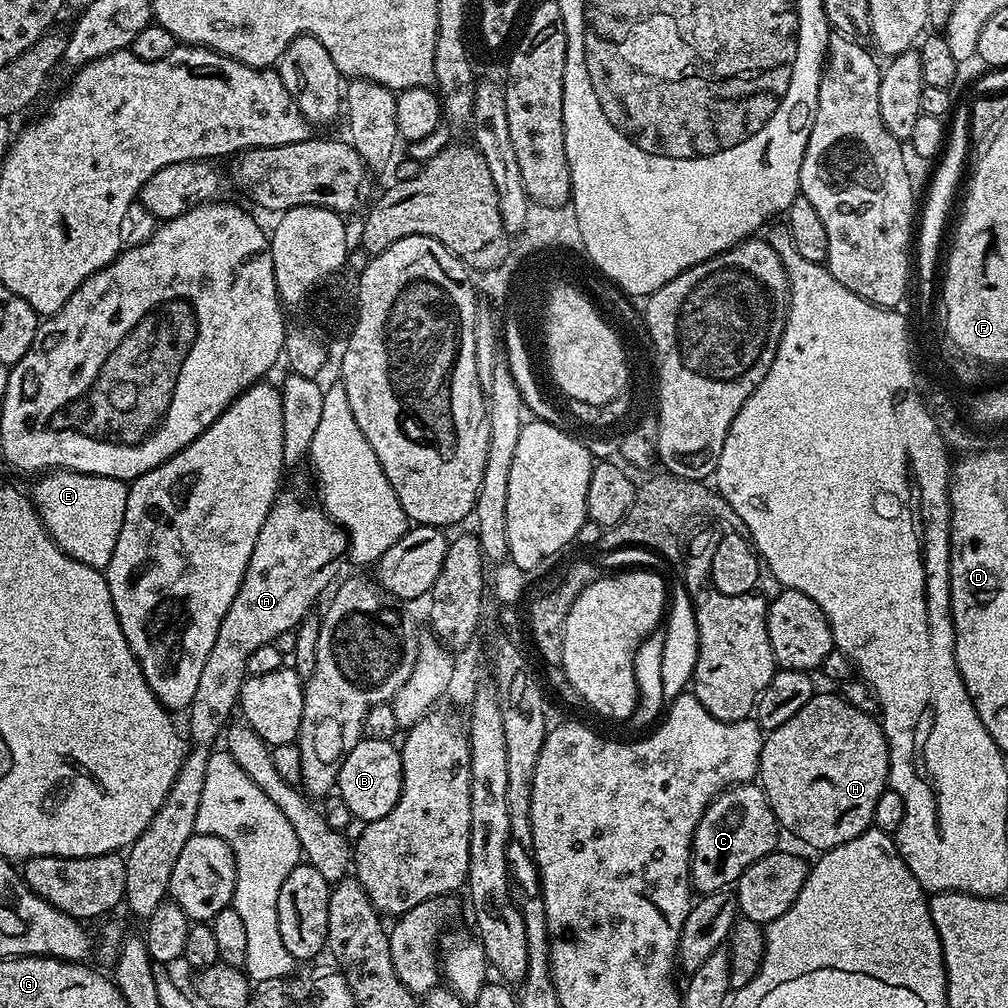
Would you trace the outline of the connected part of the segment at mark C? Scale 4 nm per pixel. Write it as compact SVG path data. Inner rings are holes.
M758 784L733 785L709 804L692 840L692 887L701 895L731 887L758 858L777 849L780 827Z

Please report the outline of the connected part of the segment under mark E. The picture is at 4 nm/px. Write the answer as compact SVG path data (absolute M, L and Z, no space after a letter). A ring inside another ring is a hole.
M48 470L37 480L40 481L30 488L30 499L56 545L86 566L107 568L118 542L118 530L122 530L126 518L128 484L109 476L67 470Z

